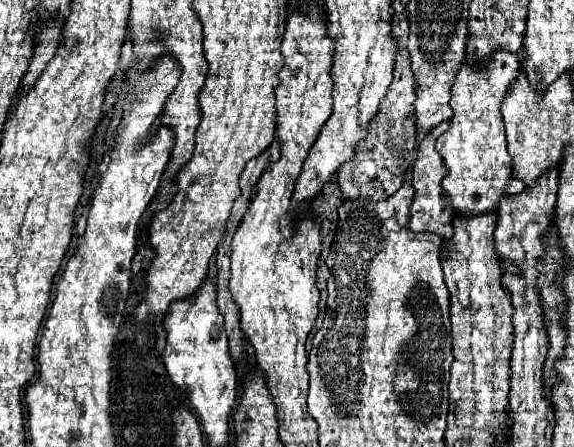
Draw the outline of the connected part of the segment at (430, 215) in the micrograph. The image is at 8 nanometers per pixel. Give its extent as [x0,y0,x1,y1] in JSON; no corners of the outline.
[408,121,454,231]

